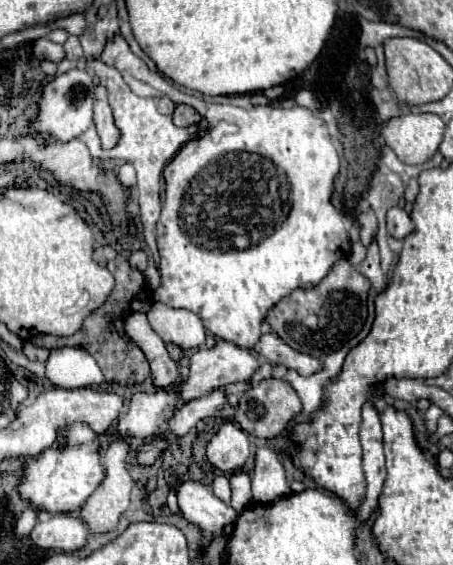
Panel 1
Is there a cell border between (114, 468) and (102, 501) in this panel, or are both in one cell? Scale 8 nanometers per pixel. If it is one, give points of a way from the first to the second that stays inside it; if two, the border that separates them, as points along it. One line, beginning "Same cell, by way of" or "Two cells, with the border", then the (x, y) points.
Same cell, by way of (110, 485)

